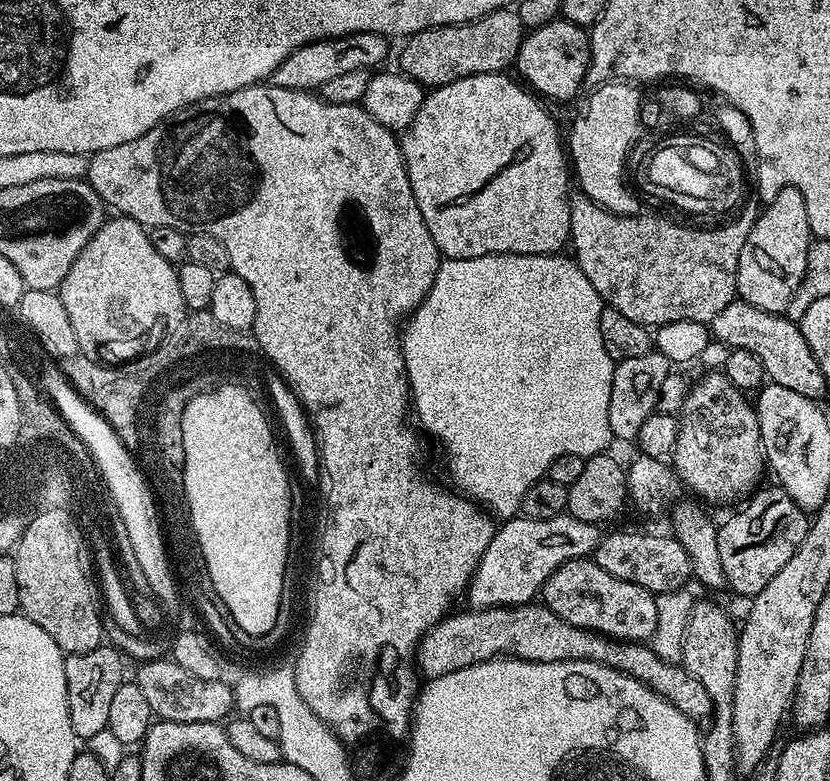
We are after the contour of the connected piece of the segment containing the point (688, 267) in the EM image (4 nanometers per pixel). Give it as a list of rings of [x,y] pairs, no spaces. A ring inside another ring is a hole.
[[[573,195],[570,199],[570,248],[573,248],[574,263],[590,282],[593,293],[607,307],[618,310],[618,314],[626,314],[630,322],[659,326],[689,320],[693,324],[707,325],[718,314],[722,314],[732,300],[737,299],[738,254],[742,254],[742,246],[758,215],[758,208],[746,204],[731,217],[733,220],[729,224],[721,228],[687,228],[684,224],[675,224],[672,221],[675,219],[664,214],[619,216],[586,195]]]

